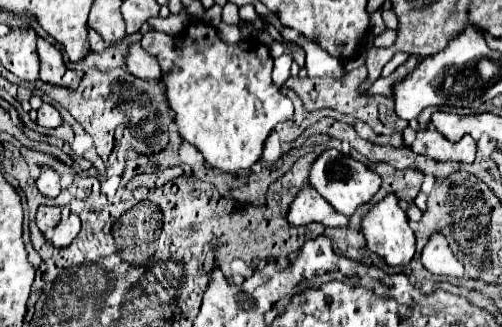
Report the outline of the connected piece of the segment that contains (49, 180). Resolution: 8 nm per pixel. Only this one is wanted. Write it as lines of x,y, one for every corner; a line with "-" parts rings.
41,167
41,175
37,179
37,187
43,195
47,197
55,197
59,195
61,191
61,185
59,185
59,173
51,167

